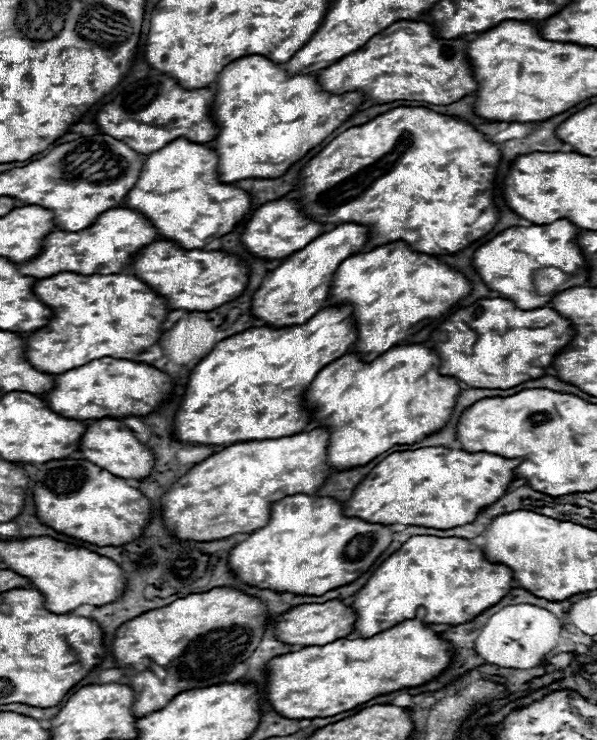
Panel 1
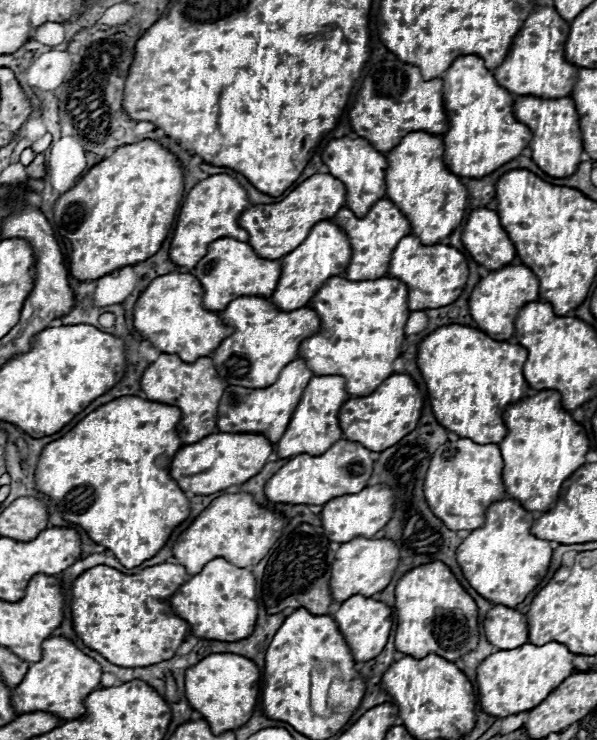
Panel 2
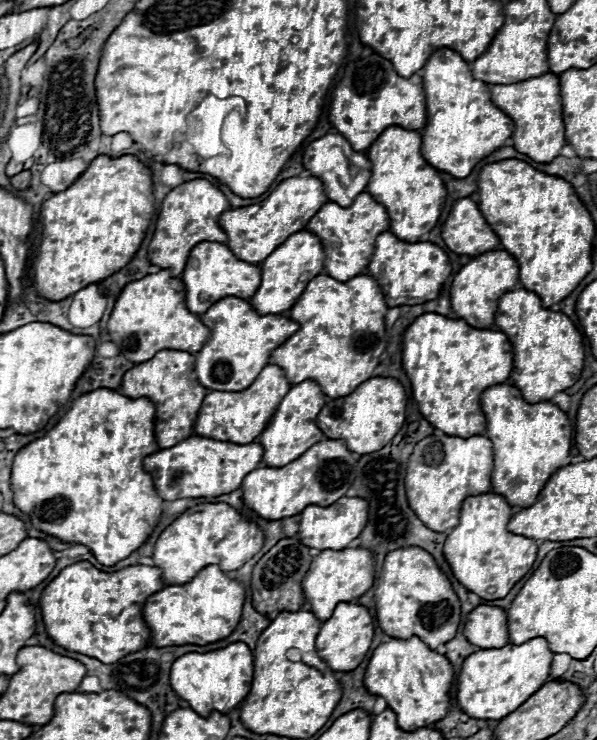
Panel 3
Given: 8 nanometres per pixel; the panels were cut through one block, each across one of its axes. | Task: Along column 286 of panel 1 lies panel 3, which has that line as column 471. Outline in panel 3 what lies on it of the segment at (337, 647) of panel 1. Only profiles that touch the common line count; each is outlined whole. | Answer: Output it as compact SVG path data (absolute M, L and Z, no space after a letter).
M532 638L524 644L506 644L502 648L484 648L484 650L470 654L464 660L462 670L456 678L458 706L470 718L476 718L476 720L500 720L500 718L504 718L504 714L510 714L512 710L516 710L516 706L520 706L520 702L526 702L540 686L546 684L546 678L550 674L552 656L554 656L554 652L548 650L548 642L544 638Z

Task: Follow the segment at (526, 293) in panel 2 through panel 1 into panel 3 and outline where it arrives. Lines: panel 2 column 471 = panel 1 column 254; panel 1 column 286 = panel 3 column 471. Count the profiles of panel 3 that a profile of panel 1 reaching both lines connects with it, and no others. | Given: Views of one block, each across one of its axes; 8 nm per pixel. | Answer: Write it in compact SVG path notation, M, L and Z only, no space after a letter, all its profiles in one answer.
M488 250L480 256L474 256L464 264L452 280L450 286L450 304L458 318L466 320L474 328L492 328L494 312L500 294L514 290L518 284L518 262L506 250Z

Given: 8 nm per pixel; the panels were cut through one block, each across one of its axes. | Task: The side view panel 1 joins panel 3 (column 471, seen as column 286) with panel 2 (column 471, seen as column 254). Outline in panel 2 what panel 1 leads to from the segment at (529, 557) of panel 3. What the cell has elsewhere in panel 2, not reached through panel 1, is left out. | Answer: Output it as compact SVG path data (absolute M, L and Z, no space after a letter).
M498 500L486 508L484 524L472 530L456 550L456 560L470 586L494 604L514 608L520 604L546 576L552 548L550 542L532 538L528 526L532 526L534 514L526 512L518 500Z

